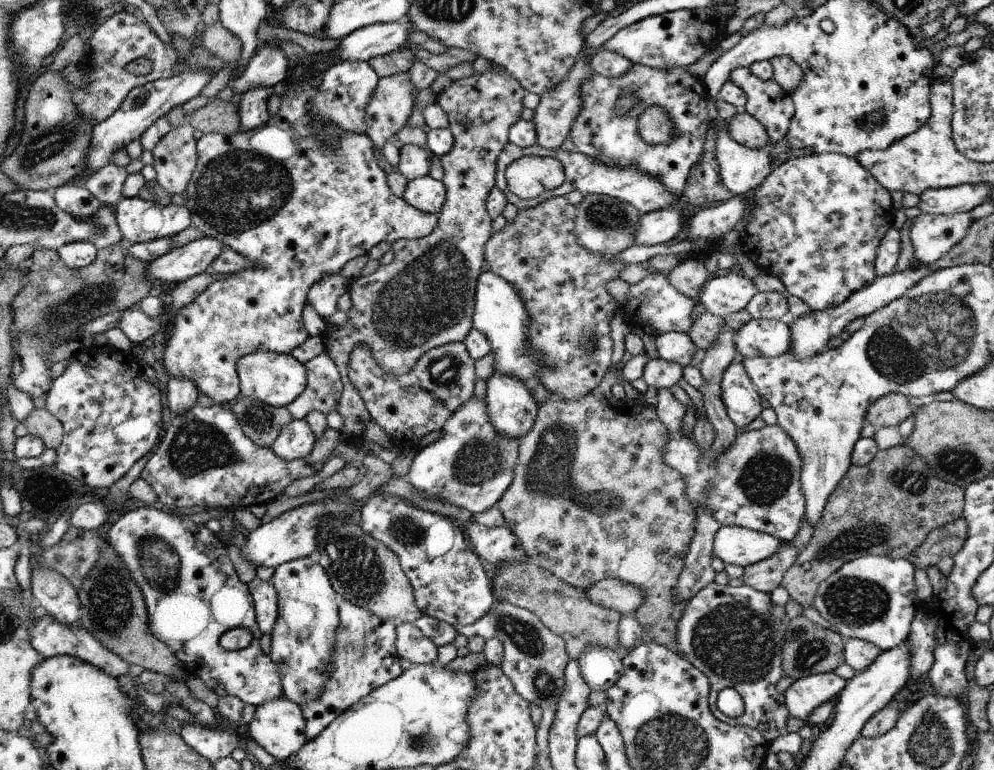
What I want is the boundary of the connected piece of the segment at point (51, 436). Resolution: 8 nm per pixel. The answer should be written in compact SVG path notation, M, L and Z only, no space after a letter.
M33 408L23 422L28 433L41 438L44 446L57 449L63 439L62 423L46 408Z

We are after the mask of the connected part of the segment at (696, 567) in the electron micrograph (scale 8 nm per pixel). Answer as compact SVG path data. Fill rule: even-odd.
M696 506L695 532L686 560L684 570L676 582L676 602L688 602L701 588L708 586L716 576L712 568L712 546L714 536L722 528L716 518L706 512L706 508Z

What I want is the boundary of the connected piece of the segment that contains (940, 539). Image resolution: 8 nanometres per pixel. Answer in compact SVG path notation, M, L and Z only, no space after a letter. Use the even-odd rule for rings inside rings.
M963 517L939 526L928 533L924 542L913 550L908 560L915 568L936 566L943 557L956 556L968 538L968 526Z

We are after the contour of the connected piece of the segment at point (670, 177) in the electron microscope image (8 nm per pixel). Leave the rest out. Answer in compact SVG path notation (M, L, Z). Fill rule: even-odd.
M632 64L628 74L620 78L607 77L594 72L580 86L582 108L570 130L575 150L596 158L606 166L640 166L644 174L660 178L672 194L682 196L692 166L698 164L704 152L704 142L712 120L708 115L707 101L710 99L707 86L700 77L692 75L686 67L652 68L644 64ZM624 92L634 92L640 102L626 114L616 114L618 100ZM660 106L668 112L674 122L676 138L670 144L648 144L638 132L638 117L646 108Z

